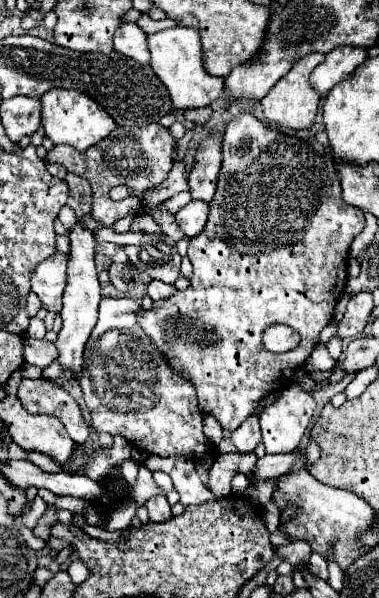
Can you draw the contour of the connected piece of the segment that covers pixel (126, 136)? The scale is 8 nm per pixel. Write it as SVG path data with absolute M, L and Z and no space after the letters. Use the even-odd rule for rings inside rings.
M148 123L144 127L116 127L106 139L92 145L84 153L76 151L68 145L54 145L44 161L64 165L68 173L84 177L92 185L92 211L90 215L102 225L110 227L118 219L126 217L132 211L138 211L144 203L142 195L148 189L156 189L172 169L172 151L174 151L174 137L168 129L160 127L158 123ZM124 185L128 187L130 195L122 201L110 199L110 189Z

